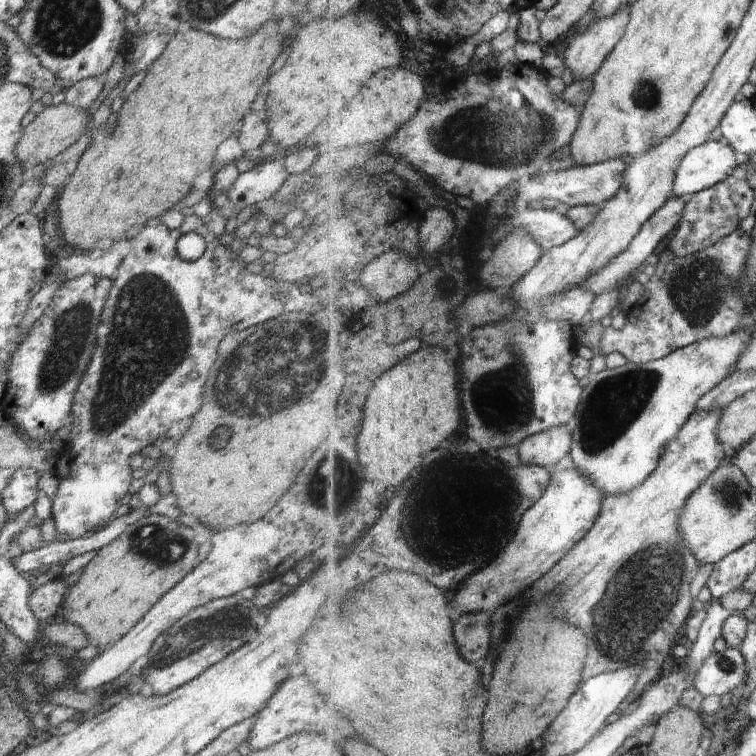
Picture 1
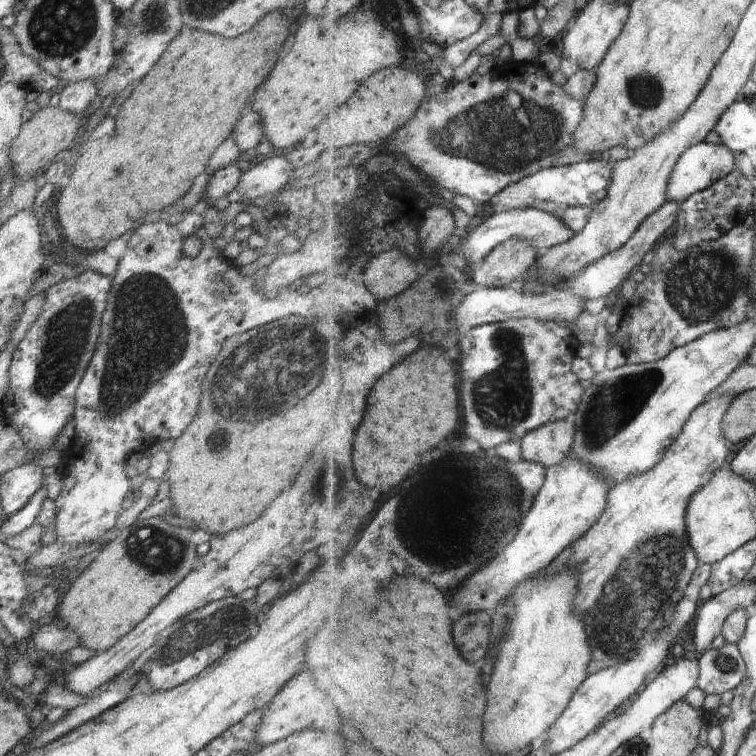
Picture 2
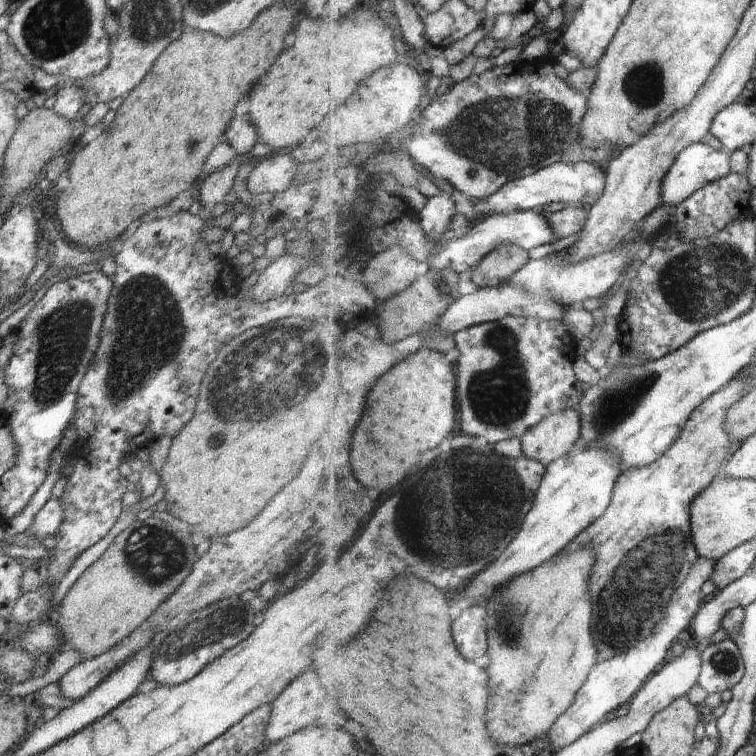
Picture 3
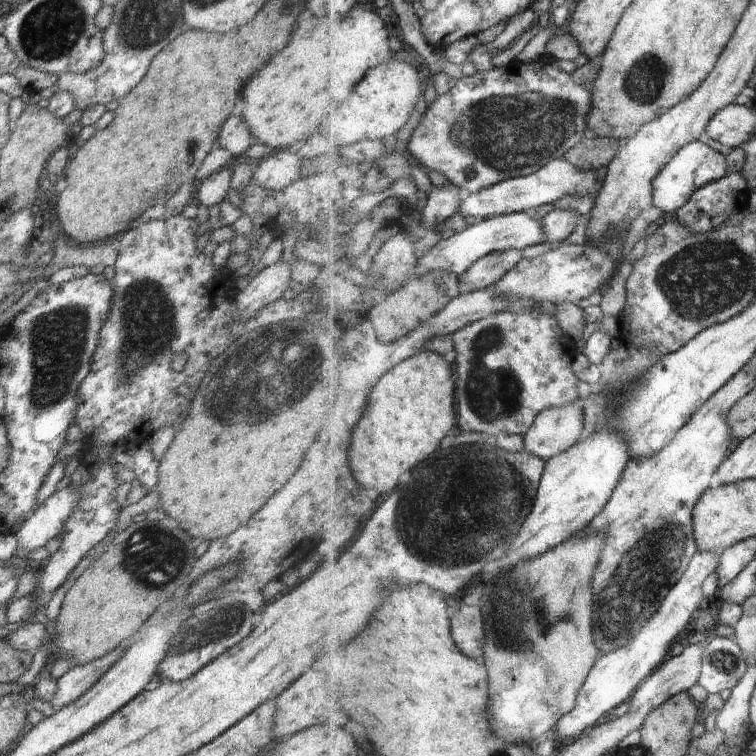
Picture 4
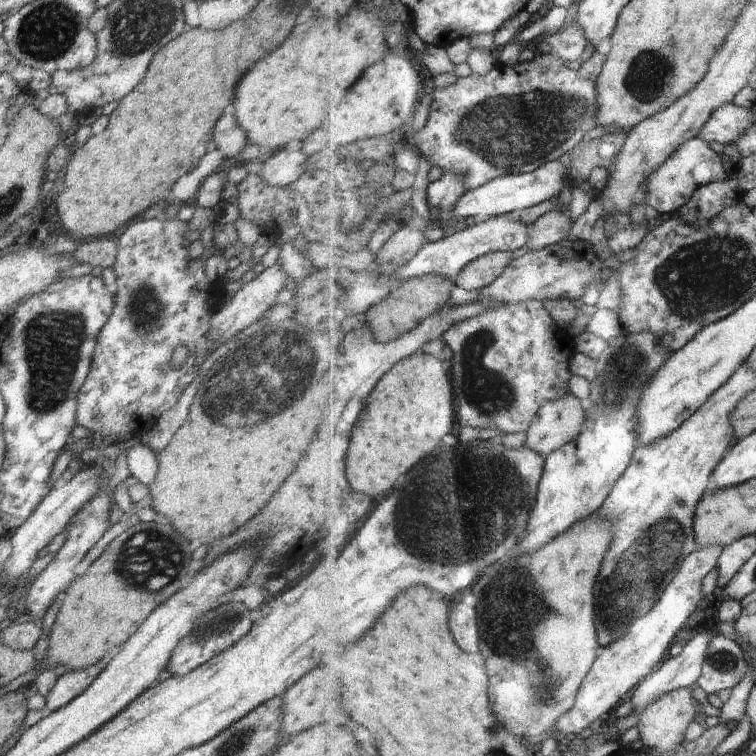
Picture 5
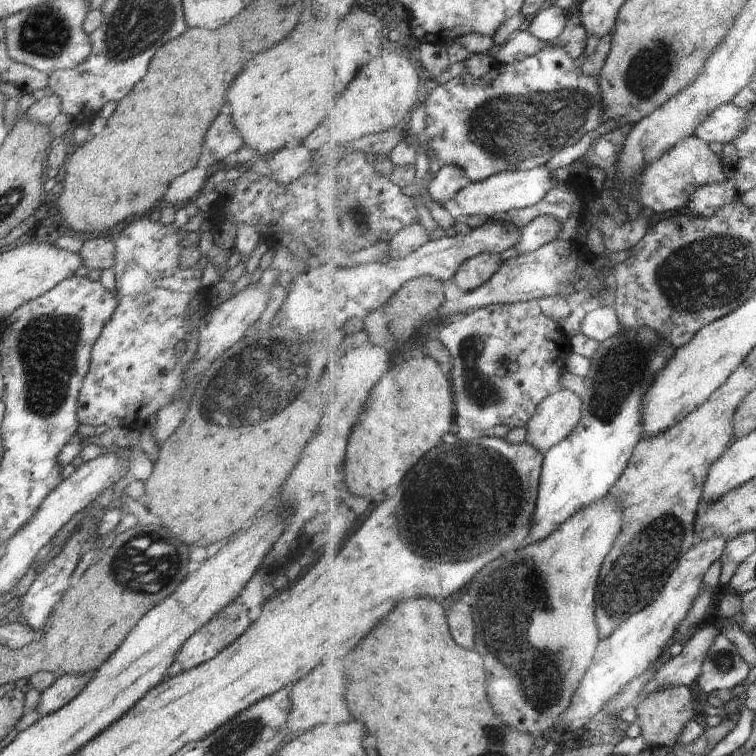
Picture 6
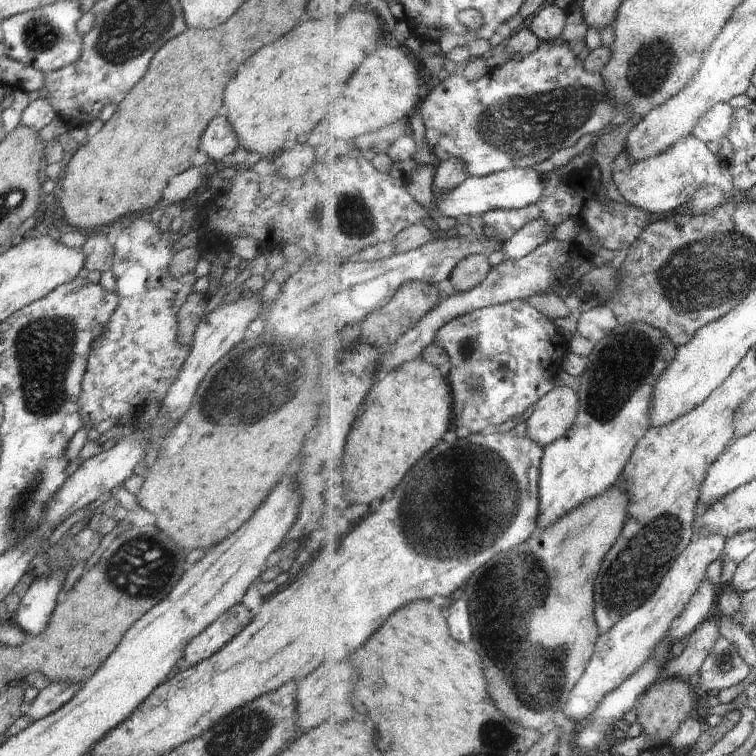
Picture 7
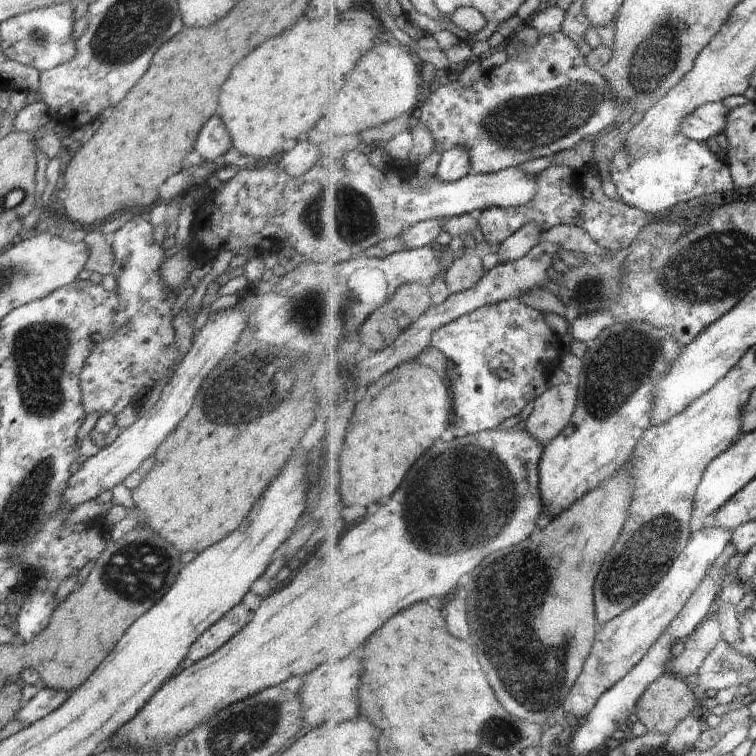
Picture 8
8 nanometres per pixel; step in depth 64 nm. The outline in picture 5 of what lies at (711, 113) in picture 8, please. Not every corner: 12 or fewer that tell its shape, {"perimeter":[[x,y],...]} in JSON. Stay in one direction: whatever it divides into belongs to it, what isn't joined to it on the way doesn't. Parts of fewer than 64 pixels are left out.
{"perimeter":[[728,103],[701,136],[731,145],[753,124],[753,109]]}

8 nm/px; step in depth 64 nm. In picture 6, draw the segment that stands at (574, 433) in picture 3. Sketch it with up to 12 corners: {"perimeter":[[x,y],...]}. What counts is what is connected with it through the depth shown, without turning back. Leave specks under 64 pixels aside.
{"perimeter":[[551,394],[528,423],[526,440],[545,453],[584,420],[583,398]]}

